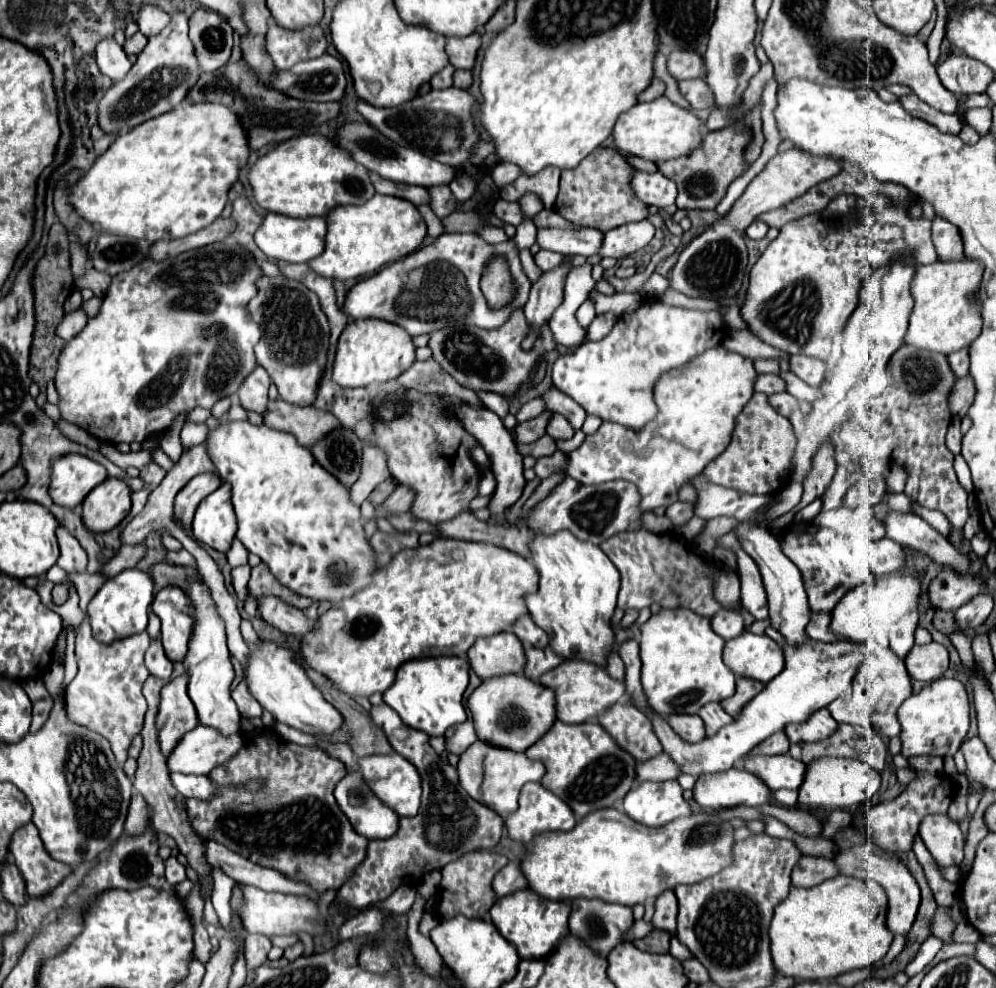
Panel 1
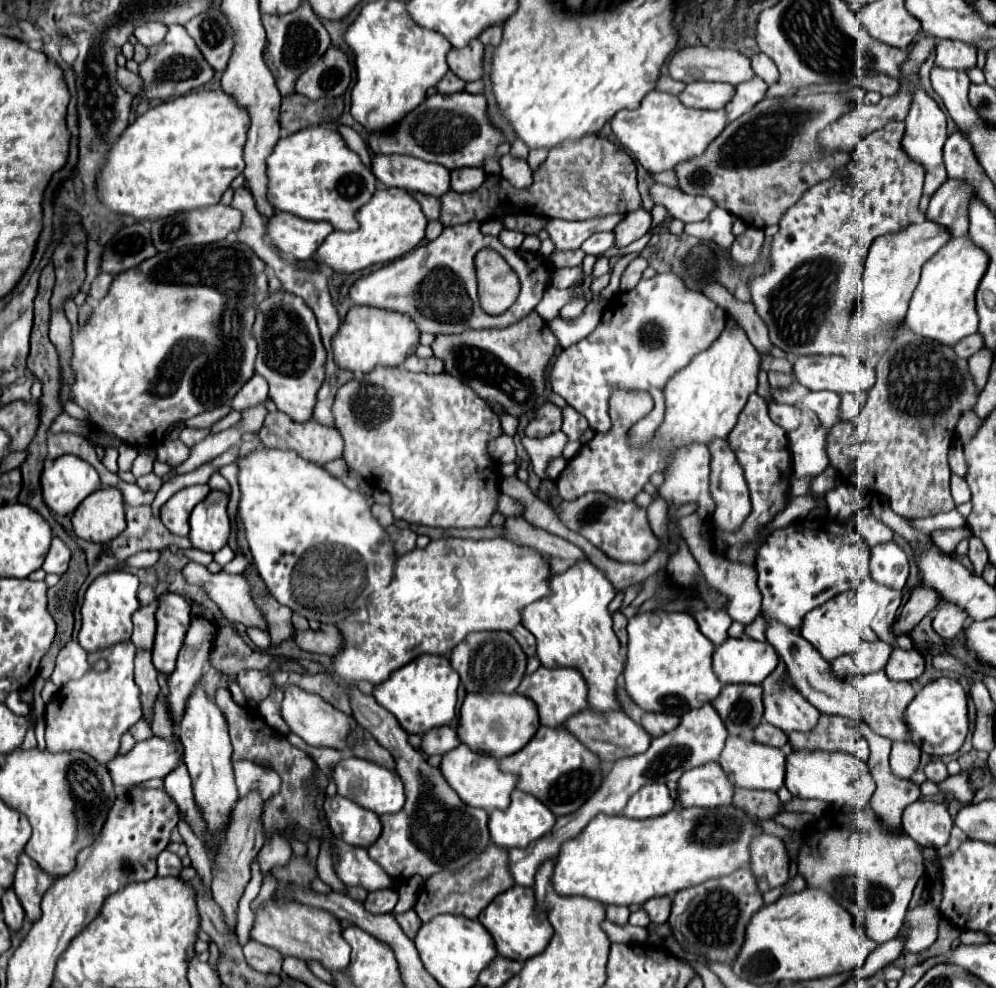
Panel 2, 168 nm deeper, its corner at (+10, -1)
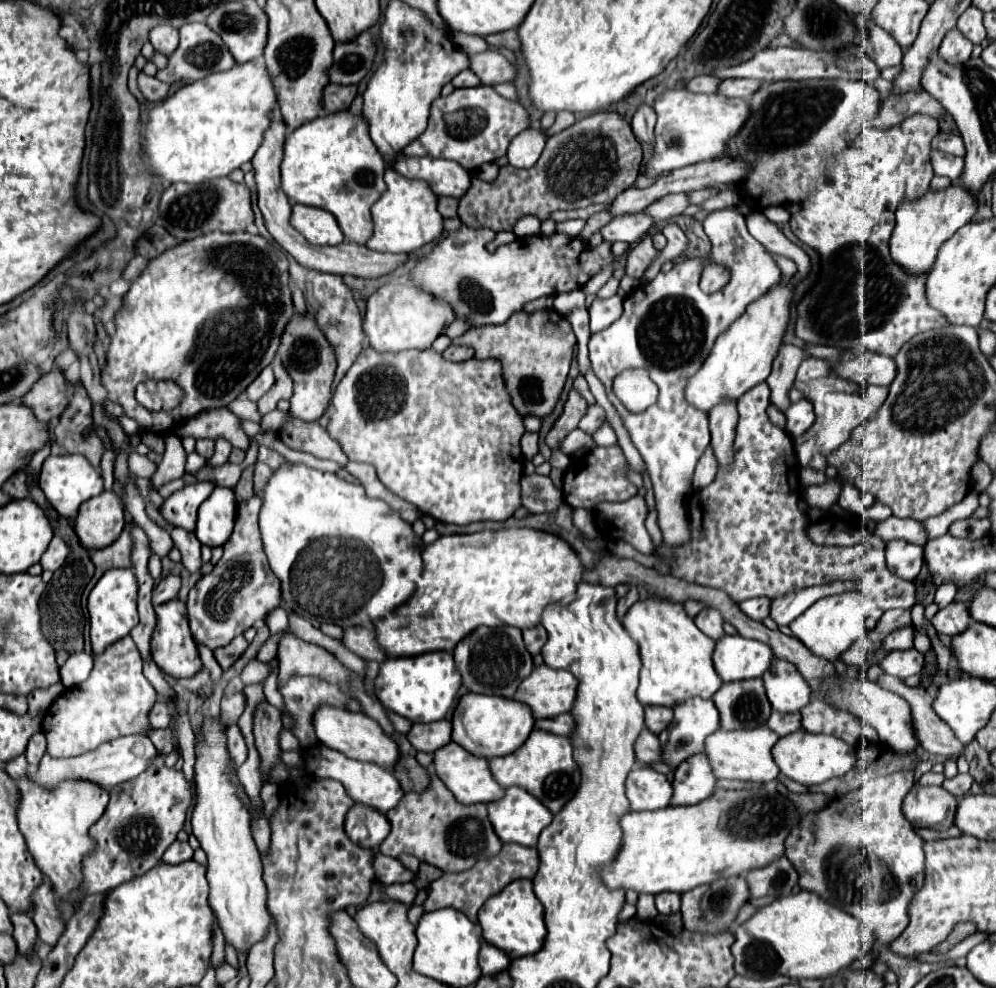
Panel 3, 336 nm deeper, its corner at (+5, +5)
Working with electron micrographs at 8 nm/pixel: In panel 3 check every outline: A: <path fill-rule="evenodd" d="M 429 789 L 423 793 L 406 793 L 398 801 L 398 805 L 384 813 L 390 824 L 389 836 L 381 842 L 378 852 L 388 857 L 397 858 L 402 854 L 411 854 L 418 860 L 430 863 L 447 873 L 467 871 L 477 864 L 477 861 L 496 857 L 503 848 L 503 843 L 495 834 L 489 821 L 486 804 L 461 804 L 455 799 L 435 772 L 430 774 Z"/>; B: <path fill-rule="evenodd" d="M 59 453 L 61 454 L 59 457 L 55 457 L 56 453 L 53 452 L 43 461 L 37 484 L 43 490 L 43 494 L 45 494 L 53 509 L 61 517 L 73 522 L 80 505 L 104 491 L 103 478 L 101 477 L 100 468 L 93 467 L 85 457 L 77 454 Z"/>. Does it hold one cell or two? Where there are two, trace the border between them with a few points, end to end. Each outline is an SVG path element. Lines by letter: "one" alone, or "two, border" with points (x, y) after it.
A: one
B: one

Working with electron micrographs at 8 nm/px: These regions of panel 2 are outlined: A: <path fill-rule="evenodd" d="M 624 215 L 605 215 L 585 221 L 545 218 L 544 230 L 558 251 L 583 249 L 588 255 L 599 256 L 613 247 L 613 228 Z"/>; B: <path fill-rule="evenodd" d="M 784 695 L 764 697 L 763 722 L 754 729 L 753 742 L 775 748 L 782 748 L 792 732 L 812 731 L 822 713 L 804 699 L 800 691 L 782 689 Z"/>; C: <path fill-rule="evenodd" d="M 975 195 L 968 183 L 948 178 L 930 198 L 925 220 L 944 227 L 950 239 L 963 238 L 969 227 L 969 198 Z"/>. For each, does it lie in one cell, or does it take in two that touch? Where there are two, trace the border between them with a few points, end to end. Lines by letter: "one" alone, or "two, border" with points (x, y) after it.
A: two, border (612, 231), (595, 232), (582, 244), (582, 247)
B: two, border (764, 721), (776, 726), (787, 736)
C: one

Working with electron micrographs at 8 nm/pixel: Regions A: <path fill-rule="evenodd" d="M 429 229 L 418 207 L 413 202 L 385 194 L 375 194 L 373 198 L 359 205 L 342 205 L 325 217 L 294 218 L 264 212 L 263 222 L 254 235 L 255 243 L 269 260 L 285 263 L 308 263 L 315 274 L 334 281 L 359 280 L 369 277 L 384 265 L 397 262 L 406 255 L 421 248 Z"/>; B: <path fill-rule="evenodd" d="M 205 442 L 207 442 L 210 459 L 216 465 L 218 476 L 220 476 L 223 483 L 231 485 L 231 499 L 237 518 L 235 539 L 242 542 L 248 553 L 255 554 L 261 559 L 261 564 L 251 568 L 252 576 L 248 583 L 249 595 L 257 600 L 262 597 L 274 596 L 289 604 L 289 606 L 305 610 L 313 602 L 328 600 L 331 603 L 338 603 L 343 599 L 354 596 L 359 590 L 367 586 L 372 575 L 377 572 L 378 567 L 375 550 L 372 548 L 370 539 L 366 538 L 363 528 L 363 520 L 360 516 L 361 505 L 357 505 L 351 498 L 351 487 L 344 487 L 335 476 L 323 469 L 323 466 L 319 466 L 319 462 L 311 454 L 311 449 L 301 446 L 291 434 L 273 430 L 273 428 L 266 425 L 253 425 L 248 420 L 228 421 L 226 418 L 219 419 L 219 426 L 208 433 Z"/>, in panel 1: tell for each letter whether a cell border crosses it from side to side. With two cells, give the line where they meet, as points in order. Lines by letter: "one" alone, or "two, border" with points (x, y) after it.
A: two, border (325, 216), (324, 248), (317, 256), (307, 262)
B: two, border (261, 562), (283, 585), (297, 594), (309, 597), (313, 601)

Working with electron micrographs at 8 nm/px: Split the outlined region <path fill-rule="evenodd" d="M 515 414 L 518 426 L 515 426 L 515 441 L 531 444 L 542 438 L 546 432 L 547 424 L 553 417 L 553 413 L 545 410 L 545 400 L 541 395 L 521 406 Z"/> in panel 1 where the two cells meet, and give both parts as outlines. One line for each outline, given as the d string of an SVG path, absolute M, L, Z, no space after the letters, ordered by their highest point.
M541 395L529 400L524 406L521 406L517 411L518 413L515 414L515 417L517 418L518 423L522 423L525 420L531 420L531 418L539 416L543 411L545 411L545 400Z
M545 410L539 416L531 418L531 420L518 423L514 431L515 441L524 444L536 442L539 438L547 434L546 427L552 417L553 413Z

